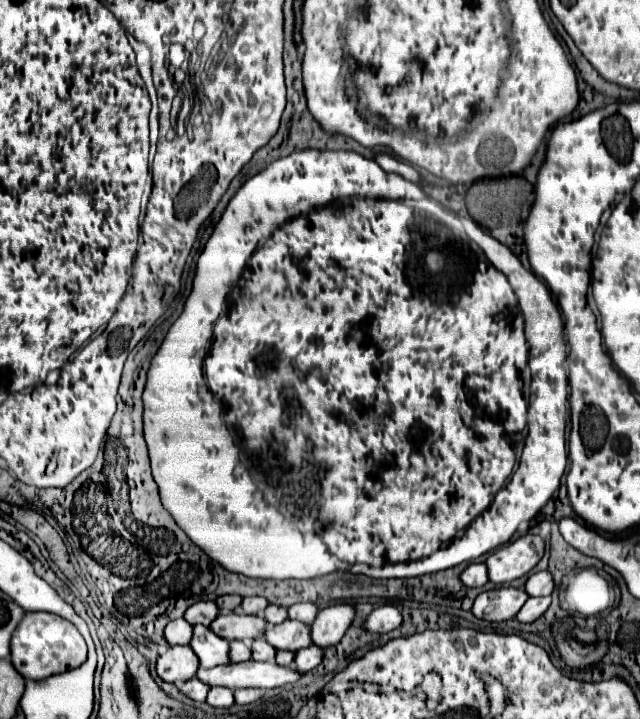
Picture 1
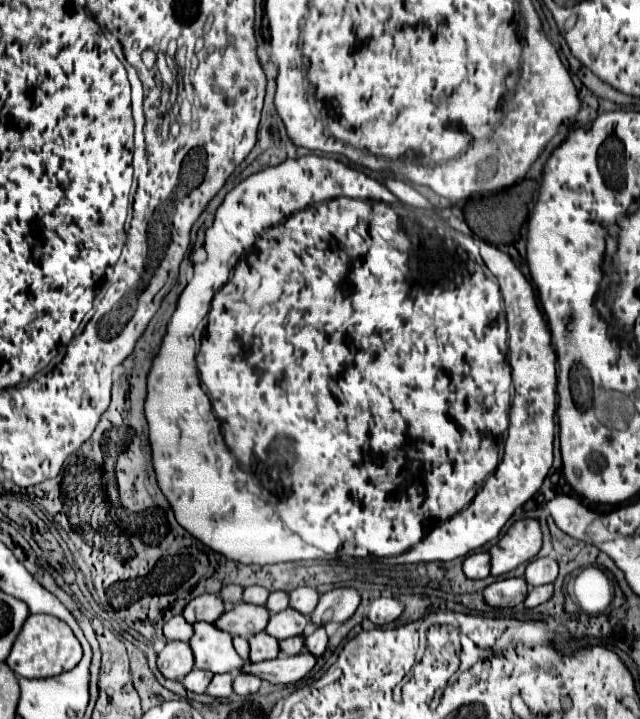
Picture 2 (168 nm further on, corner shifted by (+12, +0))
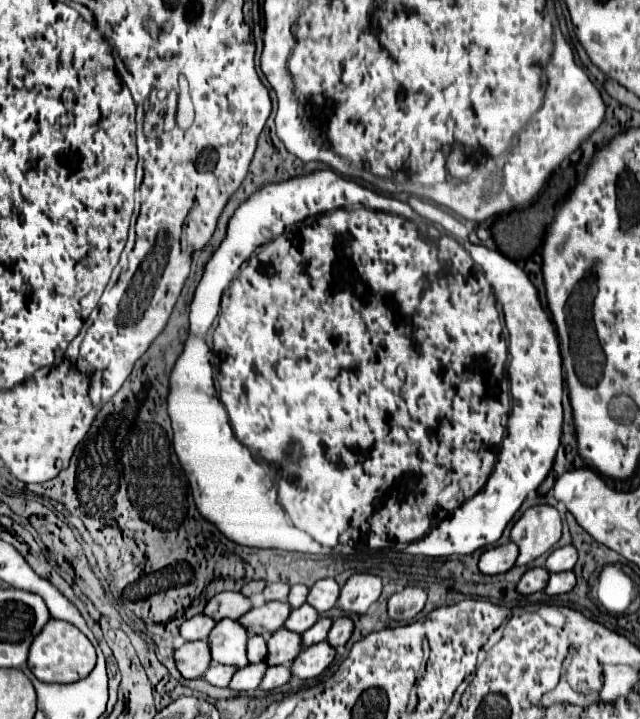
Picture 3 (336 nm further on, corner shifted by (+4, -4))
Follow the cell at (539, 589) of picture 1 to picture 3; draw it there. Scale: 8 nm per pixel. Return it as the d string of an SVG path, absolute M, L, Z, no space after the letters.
M570 544L568 546L564 546L564 548L558 548L558 550L554 550L550 556L548 556L548 560L546 560L546 570L550 572L550 574L558 574L558 572L568 572L568 570L572 570L574 568L574 564L576 564L576 548L572 548Z

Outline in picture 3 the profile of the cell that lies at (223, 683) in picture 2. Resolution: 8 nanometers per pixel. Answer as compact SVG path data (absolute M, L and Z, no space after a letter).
M260 662L260 664L250 664L248 668L236 670L236 674L232 676L228 688L236 690L236 692L256 690L258 684L260 684L260 676L264 676L264 668L266 668L266 664Z

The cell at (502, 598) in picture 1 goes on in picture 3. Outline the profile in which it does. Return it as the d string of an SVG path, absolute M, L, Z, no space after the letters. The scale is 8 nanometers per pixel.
M530 568L530 570L520 578L520 582L516 584L516 592L522 594L522 596L540 592L540 590L546 588L548 578L550 578L550 576L548 576L546 568Z

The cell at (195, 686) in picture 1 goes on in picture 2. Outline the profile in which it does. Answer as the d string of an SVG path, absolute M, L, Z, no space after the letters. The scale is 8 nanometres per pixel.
M194 668L194 670L182 680L182 684L184 684L188 690L192 690L192 692L202 694L202 692L206 692L206 686L210 684L212 676L214 676L212 672L204 672L204 670Z

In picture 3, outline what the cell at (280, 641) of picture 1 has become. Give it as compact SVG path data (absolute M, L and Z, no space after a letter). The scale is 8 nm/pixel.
M302 604L300 608L296 608L296 610L290 612L288 620L284 622L284 628L290 630L290 632L302 634L302 632L306 632L316 620L318 620L318 614L314 612L314 608L308 606L308 604Z

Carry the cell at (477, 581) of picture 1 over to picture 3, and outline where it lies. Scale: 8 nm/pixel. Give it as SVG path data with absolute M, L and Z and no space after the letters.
M510 542L506 546L486 550L478 560L478 568L486 576L496 576L508 572L514 566L514 562L516 562L516 544Z

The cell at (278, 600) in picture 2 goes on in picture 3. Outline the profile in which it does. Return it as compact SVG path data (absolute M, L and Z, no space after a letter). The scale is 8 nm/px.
M302 584L292 586L290 588L290 594L288 594L290 608L300 608L306 602L306 596L308 596L308 588L306 586L302 586Z

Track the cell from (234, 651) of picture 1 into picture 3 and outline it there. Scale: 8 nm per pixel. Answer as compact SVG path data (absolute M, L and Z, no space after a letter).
M250 636L248 638L248 660L250 662L262 662L264 658L266 658L266 640L264 640L264 636Z

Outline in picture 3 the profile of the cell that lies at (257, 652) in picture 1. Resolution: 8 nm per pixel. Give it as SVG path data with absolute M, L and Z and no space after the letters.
M286 628L276 630L268 638L268 656L266 664L268 666L288 666L298 654L300 654L300 636L294 632L288 632Z

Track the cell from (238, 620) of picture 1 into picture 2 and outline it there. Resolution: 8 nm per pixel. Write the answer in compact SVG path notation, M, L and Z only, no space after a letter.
M240 602L232 610L224 612L214 624L220 630L230 632L232 636L250 638L250 636L262 632L266 628L268 620L270 620L270 612L268 612L266 606L256 606L256 604Z

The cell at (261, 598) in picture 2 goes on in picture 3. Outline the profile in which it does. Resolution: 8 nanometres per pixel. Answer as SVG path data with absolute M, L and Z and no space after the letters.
M276 582L276 584L266 584L266 588L264 588L264 600L286 600L286 596L288 596L288 590L290 590L290 586L288 584L282 584L282 582Z

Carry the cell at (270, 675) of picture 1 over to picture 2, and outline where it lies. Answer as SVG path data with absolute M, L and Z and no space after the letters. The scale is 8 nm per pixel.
M300 652L296 656L284 656L280 654L274 660L258 662L258 664L246 664L242 672L250 672L260 676L262 680L268 680L272 684L292 684L302 680L316 664L316 658L310 652Z

